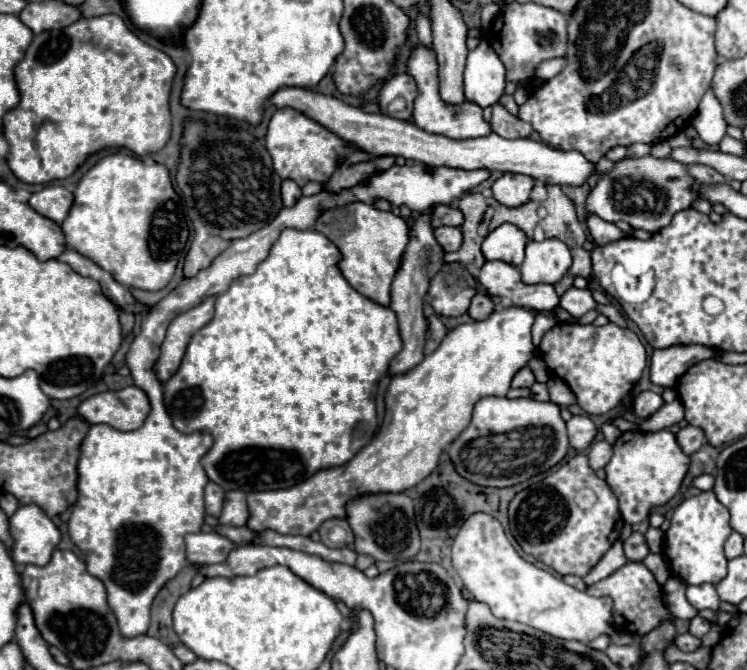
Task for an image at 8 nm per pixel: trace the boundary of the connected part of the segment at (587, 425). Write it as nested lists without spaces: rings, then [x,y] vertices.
[[[573,416],[567,422],[567,436],[569,436],[569,444],[575,450],[585,450],[589,448],[589,444],[593,442],[597,434],[595,424],[587,418],[587,416]]]

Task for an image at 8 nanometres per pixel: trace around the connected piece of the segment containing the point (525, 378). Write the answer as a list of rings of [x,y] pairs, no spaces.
[[[529,366],[521,368],[521,370],[515,374],[513,382],[511,382],[513,388],[531,388],[533,384],[535,384],[535,376],[533,376],[533,372],[529,370]]]

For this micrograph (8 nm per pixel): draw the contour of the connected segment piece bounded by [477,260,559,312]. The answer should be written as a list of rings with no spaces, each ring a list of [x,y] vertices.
[[[485,262],[477,274],[479,284],[489,296],[499,296],[515,306],[527,306],[539,312],[553,310],[559,306],[559,296],[553,284],[523,284],[519,270],[503,262]]]

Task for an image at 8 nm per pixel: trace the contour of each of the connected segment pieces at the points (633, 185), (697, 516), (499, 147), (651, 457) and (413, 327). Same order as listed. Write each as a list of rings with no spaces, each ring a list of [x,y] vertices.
[[[643,156],[639,160],[621,160],[611,168],[587,198],[587,212],[595,212],[607,222],[625,220],[633,228],[647,232],[657,232],[667,226],[679,210],[691,206],[697,194],[691,190],[695,180],[685,172],[685,166],[675,160],[659,160],[653,156]]]
[[[699,492],[697,496],[691,496],[683,500],[671,518],[671,526],[665,532],[665,550],[671,570],[677,578],[681,578],[685,584],[703,584],[711,582],[717,584],[727,574],[727,558],[723,554],[723,544],[731,534],[729,526],[729,512],[719,504],[715,492]]]
[[[281,88],[271,96],[271,102],[277,108],[293,108],[305,114],[307,118],[319,122],[341,140],[369,152],[375,158],[403,156],[405,160],[415,160],[429,166],[451,166],[451,168],[463,168],[463,170],[487,168],[487,170],[499,170],[499,172],[527,174],[545,184],[559,184],[559,186],[583,186],[587,178],[597,172],[597,164],[589,162],[581,152],[575,152],[575,150],[565,152],[565,150],[549,148],[543,142],[535,142],[531,138],[507,140],[507,138],[501,138],[499,134],[489,134],[489,136],[471,138],[471,140],[451,140],[445,136],[429,134],[411,122],[395,120],[387,114],[367,114],[333,96],[323,96],[315,90]]]
[[[623,432],[613,444],[613,456],[605,466],[607,484],[619,498],[619,510],[627,524],[637,524],[649,516],[649,510],[671,500],[689,470],[689,456],[679,448],[675,434],[659,432]]]
[[[429,214],[419,216],[411,228],[411,242],[405,250],[405,256],[401,260],[401,268],[395,274],[393,290],[391,290],[391,310],[397,314],[399,320],[399,332],[403,340],[401,352],[391,360],[389,364],[389,376],[399,376],[415,368],[423,360],[423,346],[425,346],[425,334],[427,334],[427,320],[423,316],[423,296],[427,294],[431,278],[441,270],[443,266],[443,248],[437,244],[433,236],[433,228],[429,222]]]

